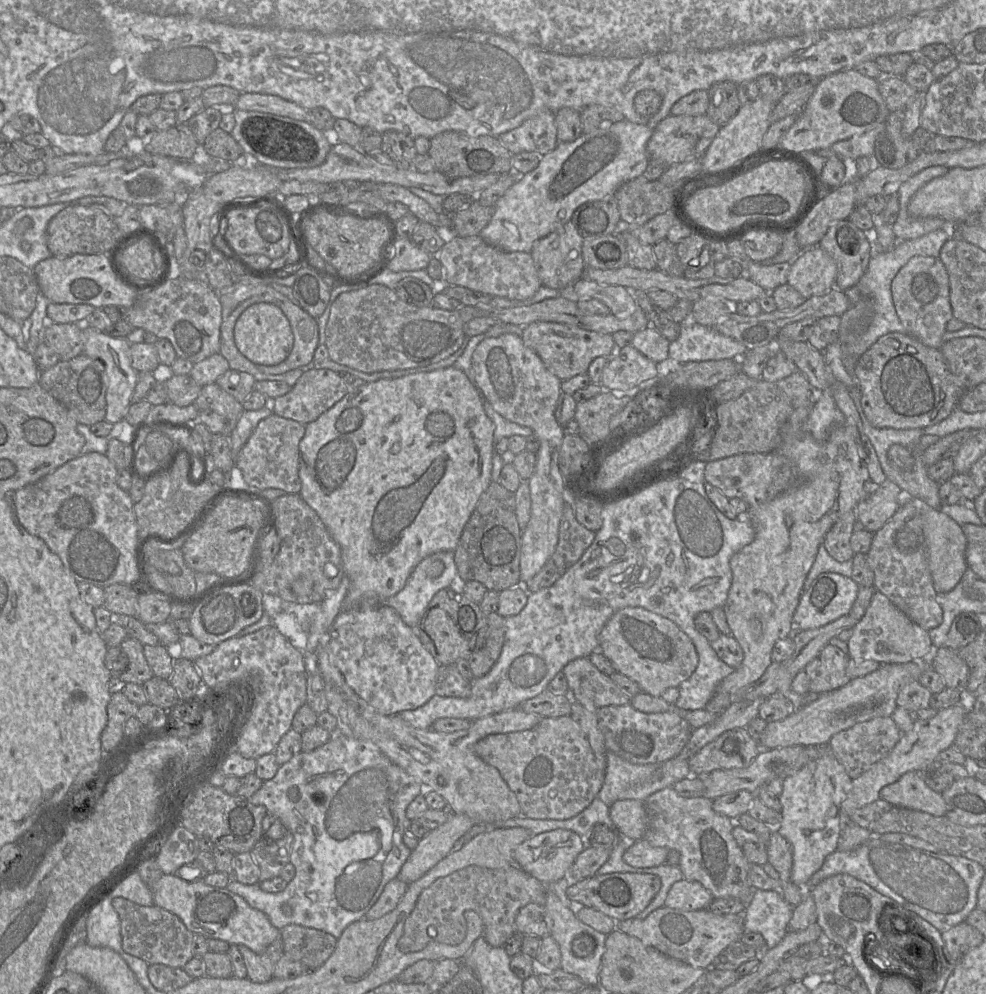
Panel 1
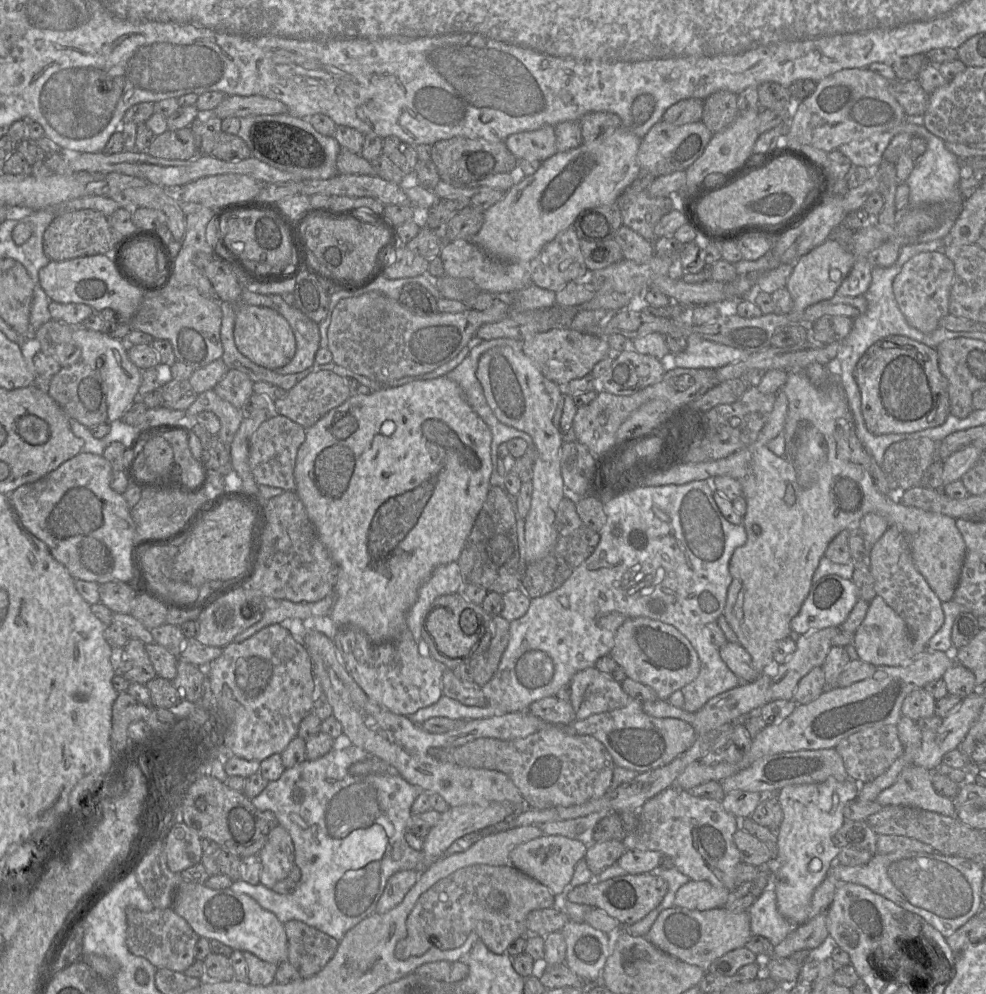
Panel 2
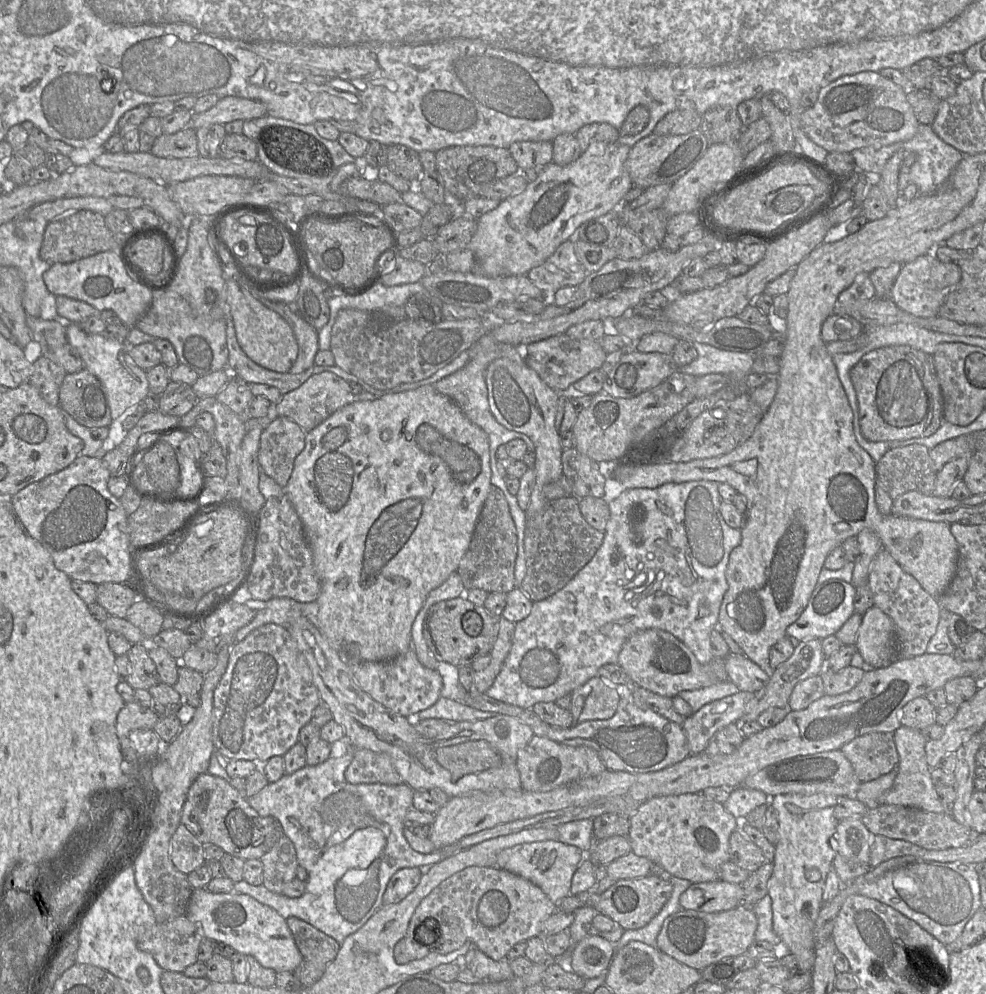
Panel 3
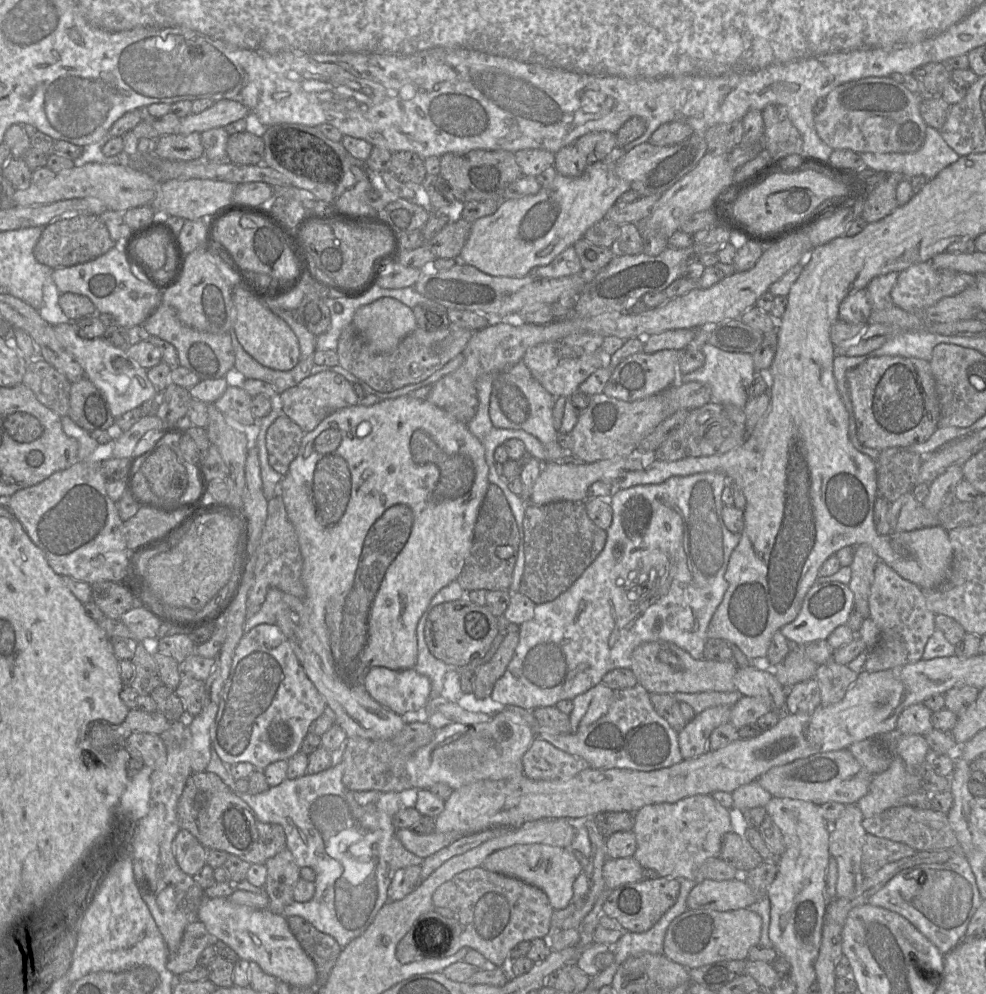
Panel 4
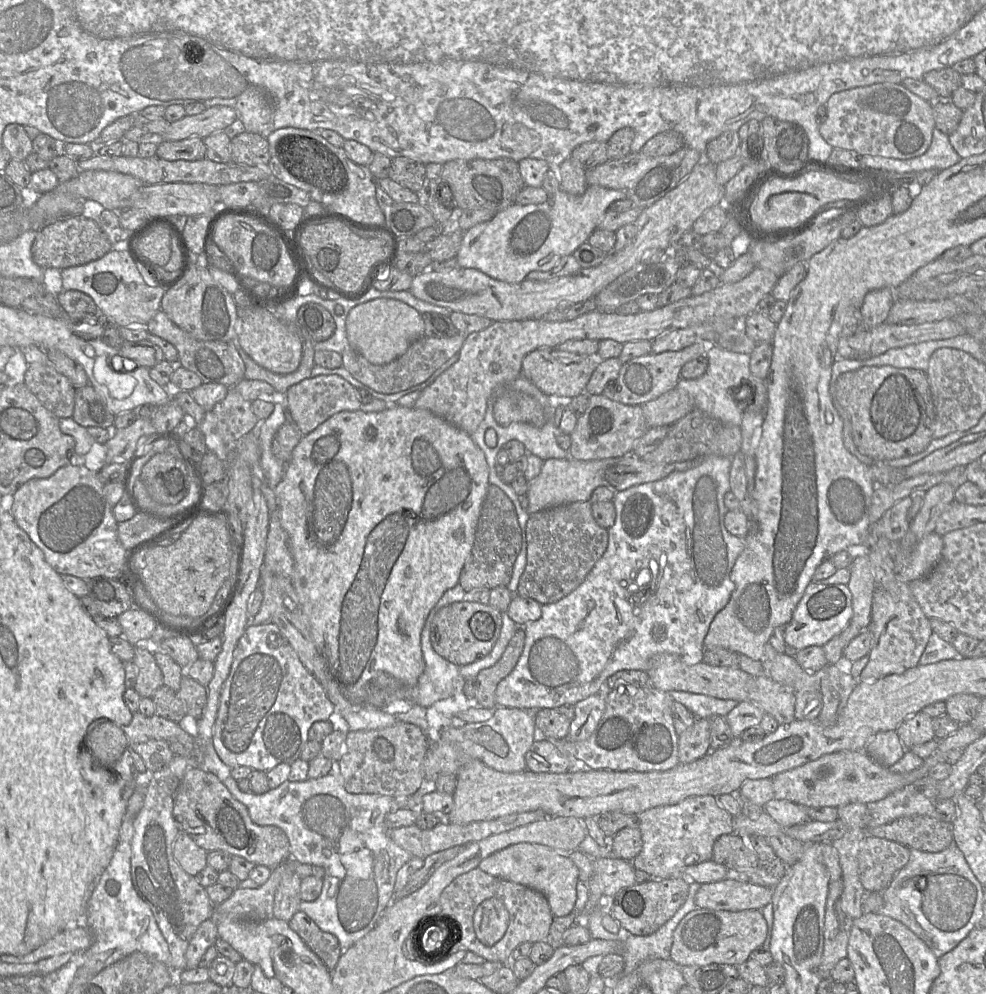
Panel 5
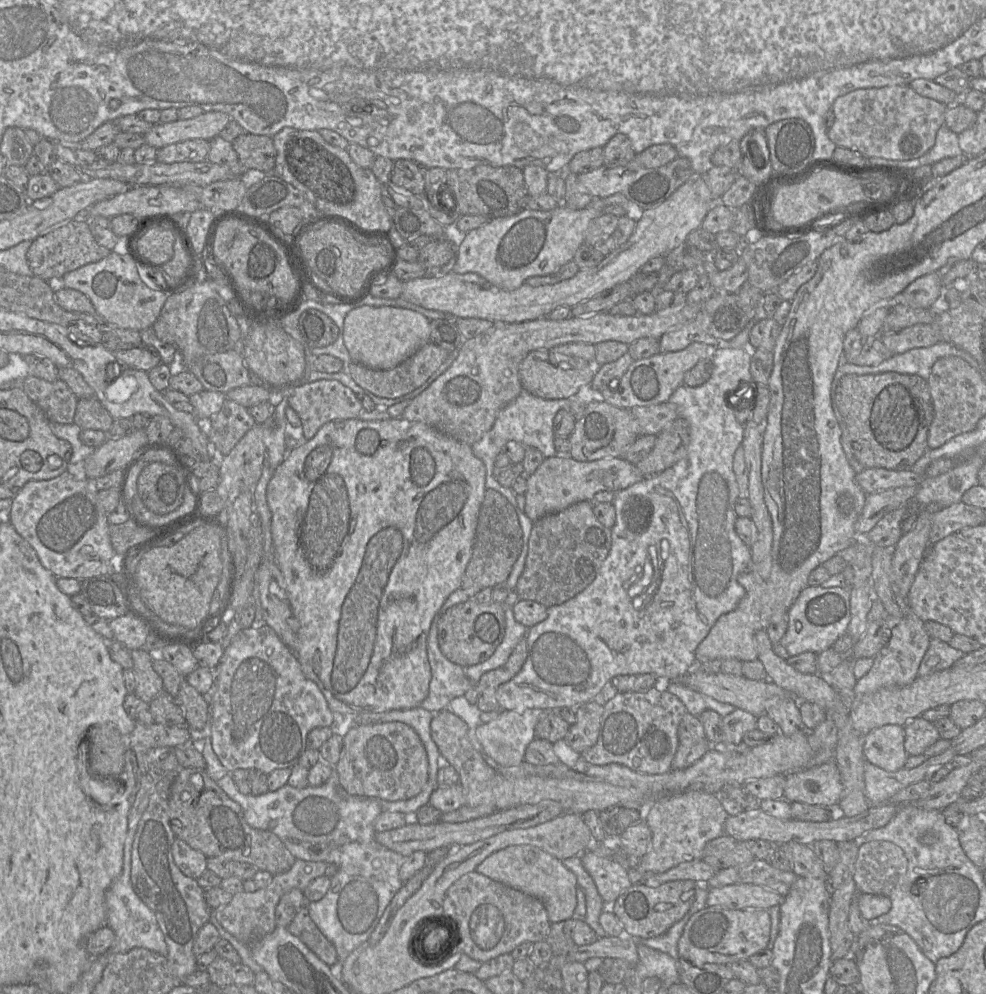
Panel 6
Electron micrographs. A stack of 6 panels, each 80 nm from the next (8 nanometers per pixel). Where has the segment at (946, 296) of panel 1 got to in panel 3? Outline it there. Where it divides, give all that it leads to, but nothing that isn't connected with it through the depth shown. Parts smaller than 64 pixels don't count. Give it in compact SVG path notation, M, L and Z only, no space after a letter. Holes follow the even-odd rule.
M933 253L917 257L915 260L902 264L895 279L890 299L903 311L921 318L937 316L940 306L948 294L961 279L961 270L957 263L940 261Z

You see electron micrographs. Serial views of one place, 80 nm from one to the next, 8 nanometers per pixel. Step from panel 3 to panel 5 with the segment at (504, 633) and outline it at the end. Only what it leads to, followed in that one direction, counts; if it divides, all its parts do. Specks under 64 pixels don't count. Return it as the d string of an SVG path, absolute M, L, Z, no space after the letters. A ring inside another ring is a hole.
M518 627L515 634L510 639L505 651L503 652L501 658L492 666L482 669L475 677L475 689L476 689L476 699L480 707L495 709L500 707L496 705L495 701L495 691L498 683L505 678L515 667L517 661L519 660L525 643L525 631L523 627Z

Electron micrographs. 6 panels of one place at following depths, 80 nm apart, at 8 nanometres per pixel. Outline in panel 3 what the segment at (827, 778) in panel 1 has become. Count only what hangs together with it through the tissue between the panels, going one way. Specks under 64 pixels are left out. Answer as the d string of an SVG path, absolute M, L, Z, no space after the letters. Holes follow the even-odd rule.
M826 793L810 796L780 794L770 797L767 804L776 810L779 823L773 873L768 881L773 930L783 946L796 957L801 972L811 972L815 960L817 945L813 928L822 908L826 877L833 868L836 855L830 845L830 838L838 824L833 812L838 799L838 796Z

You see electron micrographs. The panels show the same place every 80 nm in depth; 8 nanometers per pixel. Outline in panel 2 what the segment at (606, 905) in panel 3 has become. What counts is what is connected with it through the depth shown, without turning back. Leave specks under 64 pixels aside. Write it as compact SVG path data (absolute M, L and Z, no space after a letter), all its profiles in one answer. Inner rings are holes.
M649 873L626 874L605 881L595 880L568 891L566 899L577 904L599 908L618 920L621 926L632 925L643 919L663 900L668 890L667 882L660 876Z

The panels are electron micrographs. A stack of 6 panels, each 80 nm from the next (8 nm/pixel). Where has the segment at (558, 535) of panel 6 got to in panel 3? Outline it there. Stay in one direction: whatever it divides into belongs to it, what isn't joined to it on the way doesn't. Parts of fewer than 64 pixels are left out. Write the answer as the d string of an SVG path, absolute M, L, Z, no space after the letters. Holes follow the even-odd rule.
M569 495L549 500L538 517L527 517L524 535L526 574L520 588L533 602L562 589L596 554L604 532L593 528L583 517L579 498Z

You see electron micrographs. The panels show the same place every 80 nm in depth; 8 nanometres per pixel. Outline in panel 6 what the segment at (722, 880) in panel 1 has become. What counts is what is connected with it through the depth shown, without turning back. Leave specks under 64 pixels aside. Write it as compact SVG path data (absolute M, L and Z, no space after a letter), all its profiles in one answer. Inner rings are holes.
M685 790L657 796L656 802L644 817L652 833L651 846L648 852L636 861L636 867L641 872L664 873L683 862L701 859L706 844L724 834L724 823L728 816L720 803L720 797L703 790Z

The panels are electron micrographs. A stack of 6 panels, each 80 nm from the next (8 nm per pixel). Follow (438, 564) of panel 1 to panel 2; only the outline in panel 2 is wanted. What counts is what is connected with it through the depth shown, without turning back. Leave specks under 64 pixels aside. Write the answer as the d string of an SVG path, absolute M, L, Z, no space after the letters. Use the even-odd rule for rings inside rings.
M457 561L438 566L423 584L418 598L407 615L407 628L417 642L421 639L423 616L434 600L447 594L461 592L464 581Z

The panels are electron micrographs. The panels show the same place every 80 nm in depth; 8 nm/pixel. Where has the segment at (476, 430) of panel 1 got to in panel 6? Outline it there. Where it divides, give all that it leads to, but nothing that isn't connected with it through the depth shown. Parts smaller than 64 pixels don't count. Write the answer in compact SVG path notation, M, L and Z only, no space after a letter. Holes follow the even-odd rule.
M402 417L380 421L365 421L360 418L330 421L324 424L314 437L299 447L289 449L283 462L275 469L267 486L267 503L272 514L271 534L274 558L285 579L293 617L299 622L299 630L297 631L298 649L293 653L299 661L305 677L318 685L325 696L330 710L335 714L342 714L343 721L347 722L347 719L351 716L359 716L364 713L408 710L419 707L421 702L427 697L431 681L431 669L427 656L428 633L434 616L442 607L447 597L455 590L461 588L462 577L473 553L478 517L486 489L485 465L474 455L471 445L445 435L425 423L412 422Z

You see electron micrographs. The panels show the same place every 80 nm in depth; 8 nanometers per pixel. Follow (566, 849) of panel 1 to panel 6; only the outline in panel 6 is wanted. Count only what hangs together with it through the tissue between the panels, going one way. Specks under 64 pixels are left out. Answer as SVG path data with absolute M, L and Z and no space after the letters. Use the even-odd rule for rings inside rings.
M511 845L496 851L477 866L476 872L541 900L551 923L574 917L578 887L575 874L561 860L536 846Z

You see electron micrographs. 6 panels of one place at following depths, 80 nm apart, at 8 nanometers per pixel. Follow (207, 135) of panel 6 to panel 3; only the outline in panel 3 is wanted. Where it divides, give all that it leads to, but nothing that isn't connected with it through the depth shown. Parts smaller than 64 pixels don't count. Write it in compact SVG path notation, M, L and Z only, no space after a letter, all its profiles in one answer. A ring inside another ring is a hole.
M236 96L220 97L210 109L193 114L190 127L198 129L210 124L225 124L234 120L250 120L267 115L264 103Z

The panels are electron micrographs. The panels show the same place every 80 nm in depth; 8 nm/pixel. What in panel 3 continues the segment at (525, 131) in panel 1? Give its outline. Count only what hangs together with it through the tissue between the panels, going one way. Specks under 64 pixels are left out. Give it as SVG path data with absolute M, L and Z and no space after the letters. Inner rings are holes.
M519 141L508 148L515 159L518 170L532 168L538 165L546 166L553 159L552 141Z

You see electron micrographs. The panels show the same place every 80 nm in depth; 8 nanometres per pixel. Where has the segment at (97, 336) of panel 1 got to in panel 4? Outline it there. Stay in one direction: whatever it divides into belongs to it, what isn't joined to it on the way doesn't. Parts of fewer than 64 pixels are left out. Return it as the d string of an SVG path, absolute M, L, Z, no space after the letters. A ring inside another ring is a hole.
M72 322L55 325L54 331L64 349L82 366L85 376L104 393L115 418L158 397L159 393L147 377L147 369L127 357L125 349L113 346L103 337L86 339L79 336Z

